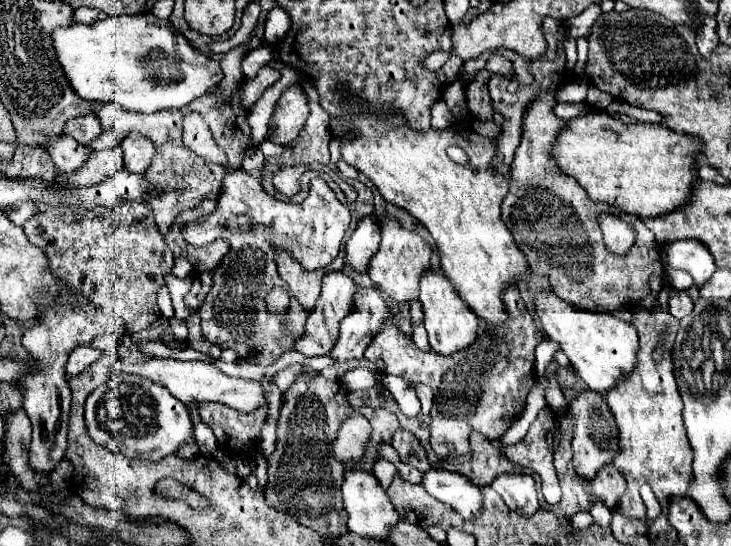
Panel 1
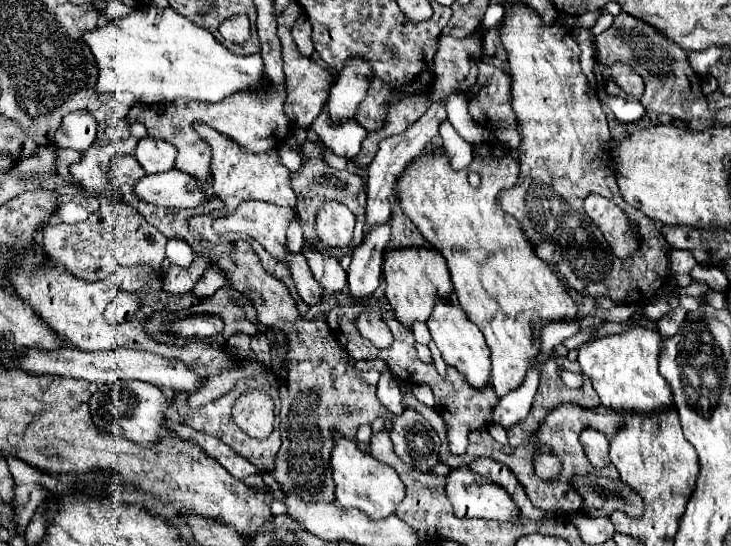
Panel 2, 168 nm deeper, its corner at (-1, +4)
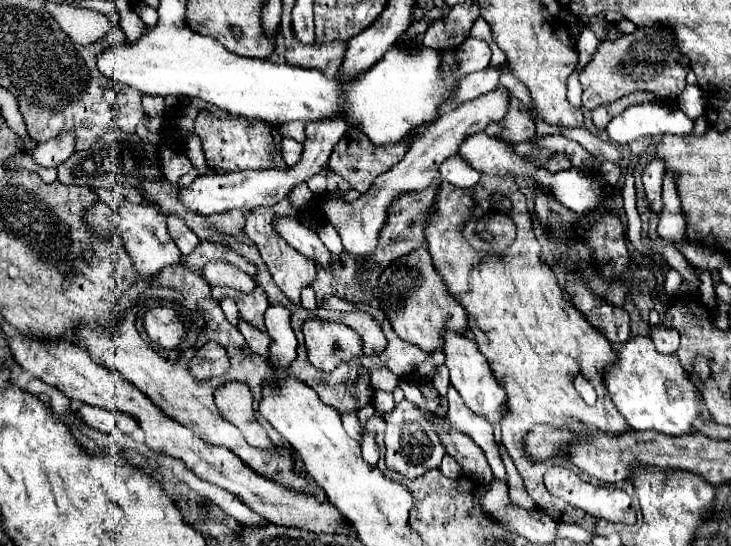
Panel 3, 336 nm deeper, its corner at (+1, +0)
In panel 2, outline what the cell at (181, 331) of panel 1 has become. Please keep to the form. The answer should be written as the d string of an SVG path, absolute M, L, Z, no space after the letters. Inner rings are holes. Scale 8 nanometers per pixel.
M171 238L167 242L167 258L171 260L171 264L177 264L177 266L189 266L191 260L195 258L195 252L193 248L181 240L181 238Z

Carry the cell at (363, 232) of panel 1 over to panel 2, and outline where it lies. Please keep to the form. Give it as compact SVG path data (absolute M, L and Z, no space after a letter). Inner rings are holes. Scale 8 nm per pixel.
M445 100L435 102L429 106L429 110L415 122L411 124L403 134L385 138L379 144L379 152L373 158L373 162L367 168L367 222L365 222L365 230L369 230L373 224L383 224L389 220L391 216L391 202L389 198L395 196L395 184L397 178L401 176L401 172L405 170L405 166L409 162L413 162L439 134L439 124L447 120L447 110L445 110Z

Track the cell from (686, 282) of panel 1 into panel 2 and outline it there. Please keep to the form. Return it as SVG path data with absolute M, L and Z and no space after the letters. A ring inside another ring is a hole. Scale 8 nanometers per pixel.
M672 250L670 255L671 272L673 276L689 274L697 264L692 254L687 250Z

